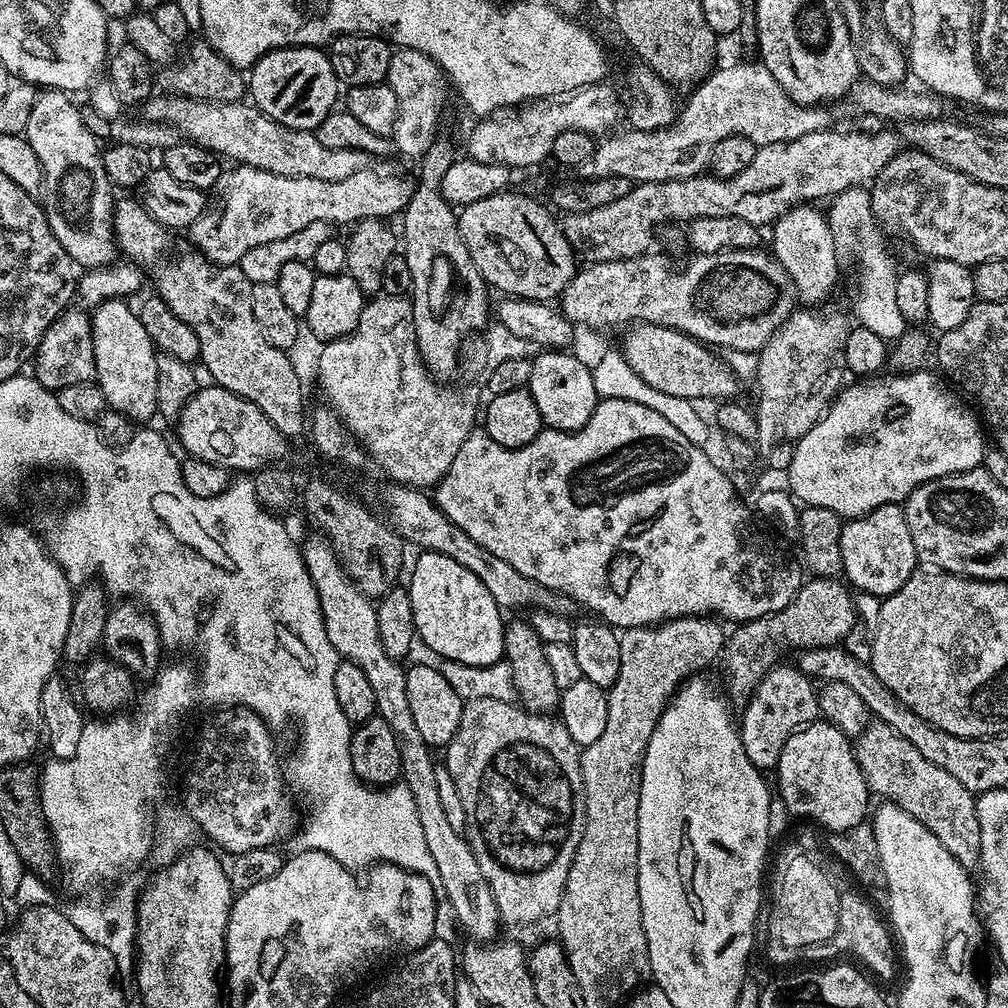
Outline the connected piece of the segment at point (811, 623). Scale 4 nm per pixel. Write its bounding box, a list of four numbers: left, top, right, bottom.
[722,578,856,706]

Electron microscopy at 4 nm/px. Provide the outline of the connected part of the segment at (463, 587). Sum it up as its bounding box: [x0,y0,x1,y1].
[406,550,506,666]

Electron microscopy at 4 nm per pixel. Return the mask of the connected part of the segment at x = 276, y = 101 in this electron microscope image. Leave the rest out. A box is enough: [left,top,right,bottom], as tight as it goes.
[246,46,342,132]

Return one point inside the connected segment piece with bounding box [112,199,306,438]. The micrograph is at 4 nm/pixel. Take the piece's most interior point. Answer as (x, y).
(214, 300)

